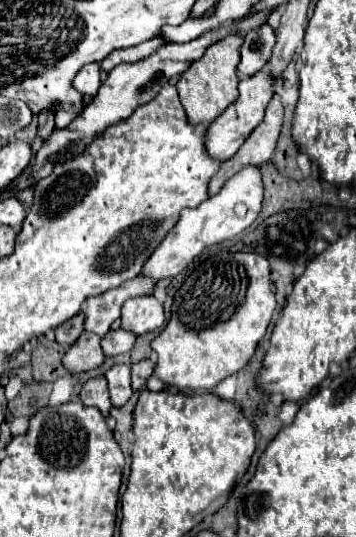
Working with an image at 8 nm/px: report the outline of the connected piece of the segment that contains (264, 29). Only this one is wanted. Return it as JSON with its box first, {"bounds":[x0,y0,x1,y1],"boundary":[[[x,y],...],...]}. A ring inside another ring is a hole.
{"bounds":[238,24,276,76],"boundary":[[[268,24],[248,32],[244,36],[244,44],[240,50],[242,58],[238,64],[238,72],[244,76],[252,76],[258,70],[262,70],[270,60],[274,44],[276,44],[276,32]]]}

